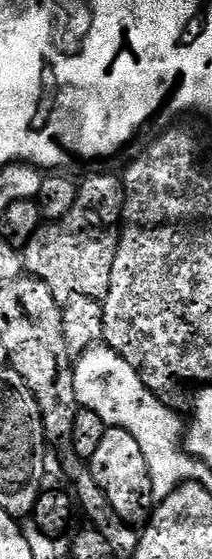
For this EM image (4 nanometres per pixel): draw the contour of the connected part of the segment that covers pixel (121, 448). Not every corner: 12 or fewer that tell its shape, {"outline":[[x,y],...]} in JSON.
{"outline":[[108,427],[90,459],[98,488],[134,527],[154,509],[138,440]]}

